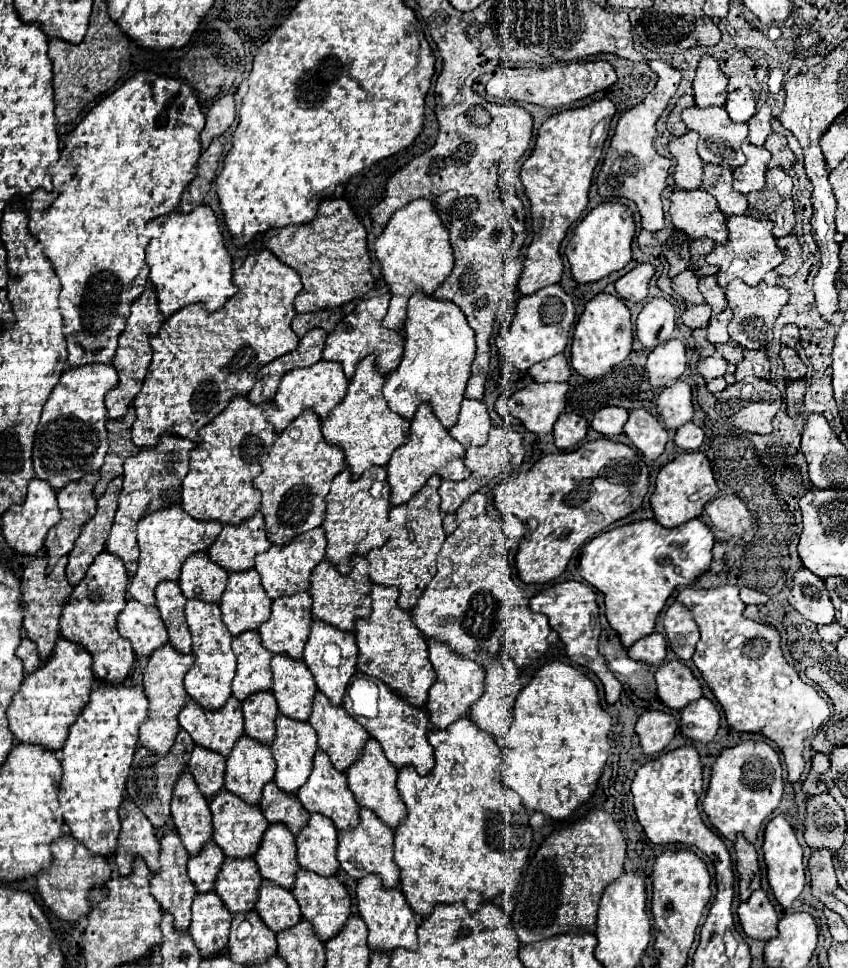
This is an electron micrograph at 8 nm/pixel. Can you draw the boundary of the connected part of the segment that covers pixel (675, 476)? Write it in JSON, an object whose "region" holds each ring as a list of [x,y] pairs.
{"region":[[[685,452],[673,462],[665,464],[655,480],[655,492],[651,496],[651,508],[655,520],[665,528],[677,528],[703,514],[703,508],[717,494],[717,484],[711,472],[711,464],[703,452]]]}

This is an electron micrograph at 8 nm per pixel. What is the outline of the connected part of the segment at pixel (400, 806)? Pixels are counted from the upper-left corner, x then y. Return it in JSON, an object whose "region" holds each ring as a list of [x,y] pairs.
{"region":[[[369,738],[361,758],[347,770],[347,786],[353,792],[353,796],[355,796],[355,800],[361,808],[371,808],[381,818],[381,822],[387,824],[393,830],[407,816],[405,814],[405,804],[399,798],[399,790],[397,790],[395,782],[397,782],[397,768],[393,768],[391,762],[385,758],[381,746],[373,738]]]}

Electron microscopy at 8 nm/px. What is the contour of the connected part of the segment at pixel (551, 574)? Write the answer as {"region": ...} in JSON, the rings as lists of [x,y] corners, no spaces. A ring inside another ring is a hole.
{"region":[[[607,438],[585,442],[583,446],[579,446],[573,452],[549,454],[549,456],[541,458],[529,472],[515,474],[513,480],[505,478],[493,490],[493,494],[495,494],[493,502],[495,502],[497,510],[503,516],[515,516],[521,520],[535,518],[539,522],[537,530],[527,540],[519,542],[519,552],[517,552],[519,578],[525,584],[547,584],[547,582],[559,578],[565,572],[573,552],[581,544],[585,544],[589,538],[601,534],[609,524],[623,520],[625,516],[635,512],[641,506],[647,490],[649,490],[649,468],[645,466],[643,458],[627,444],[607,440]],[[625,492],[629,492],[627,500],[623,504],[613,504],[613,500]]]}

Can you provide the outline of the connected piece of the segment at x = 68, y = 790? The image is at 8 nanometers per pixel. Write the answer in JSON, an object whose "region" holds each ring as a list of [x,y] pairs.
{"region":[[[97,682],[85,712],[69,730],[63,760],[61,808],[69,834],[93,856],[115,854],[119,836],[119,806],[125,800],[125,784],[139,742],[139,726],[147,720],[147,698],[143,688]]]}

